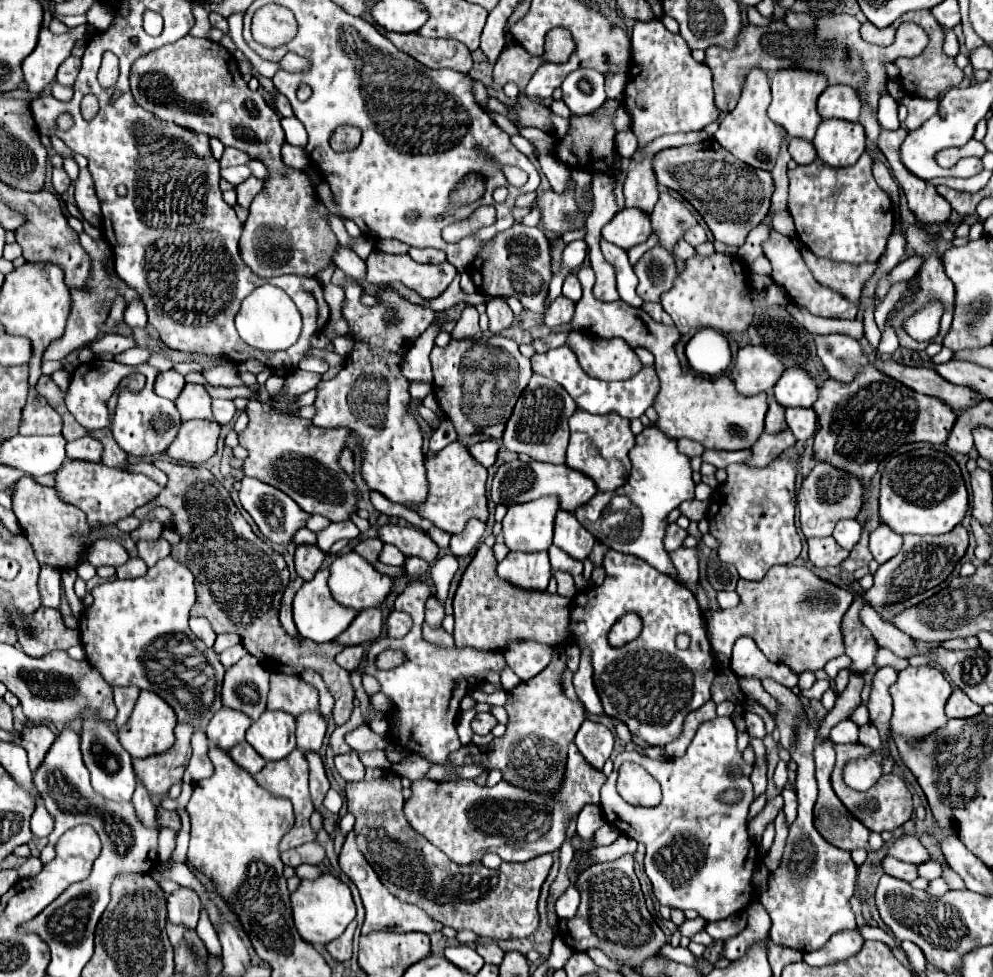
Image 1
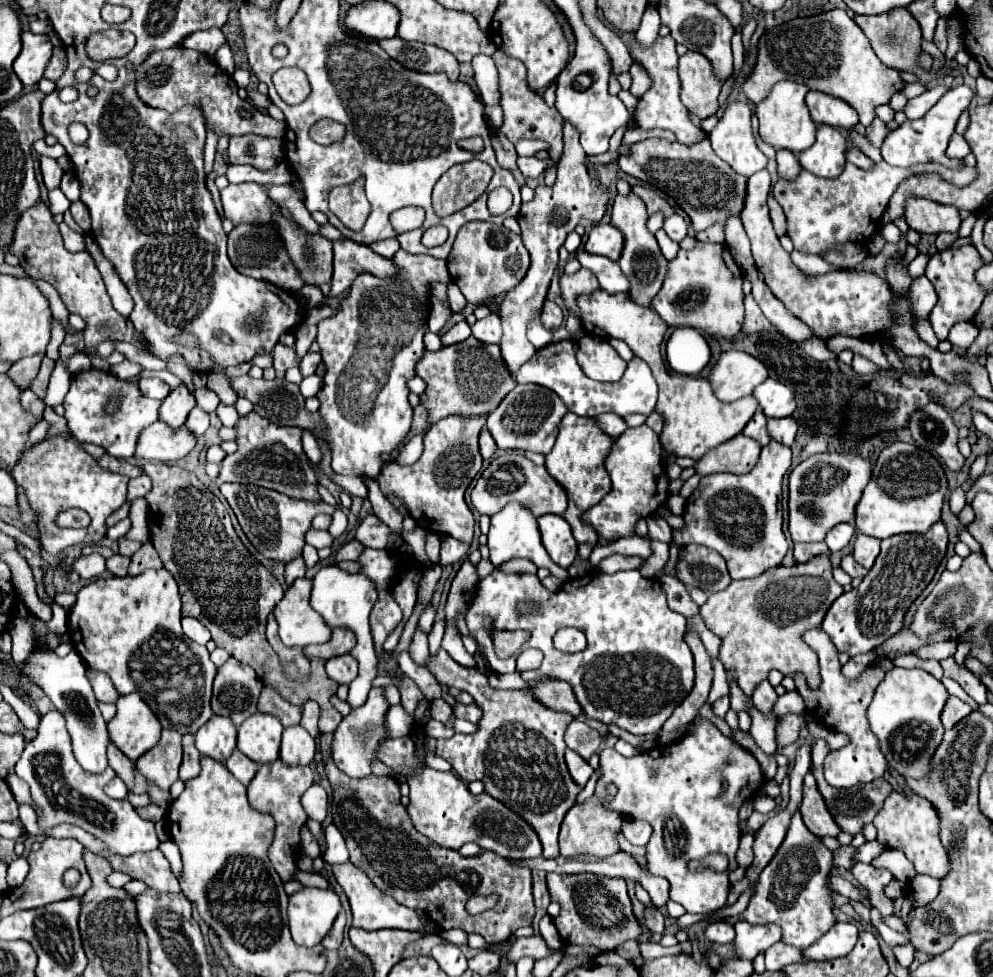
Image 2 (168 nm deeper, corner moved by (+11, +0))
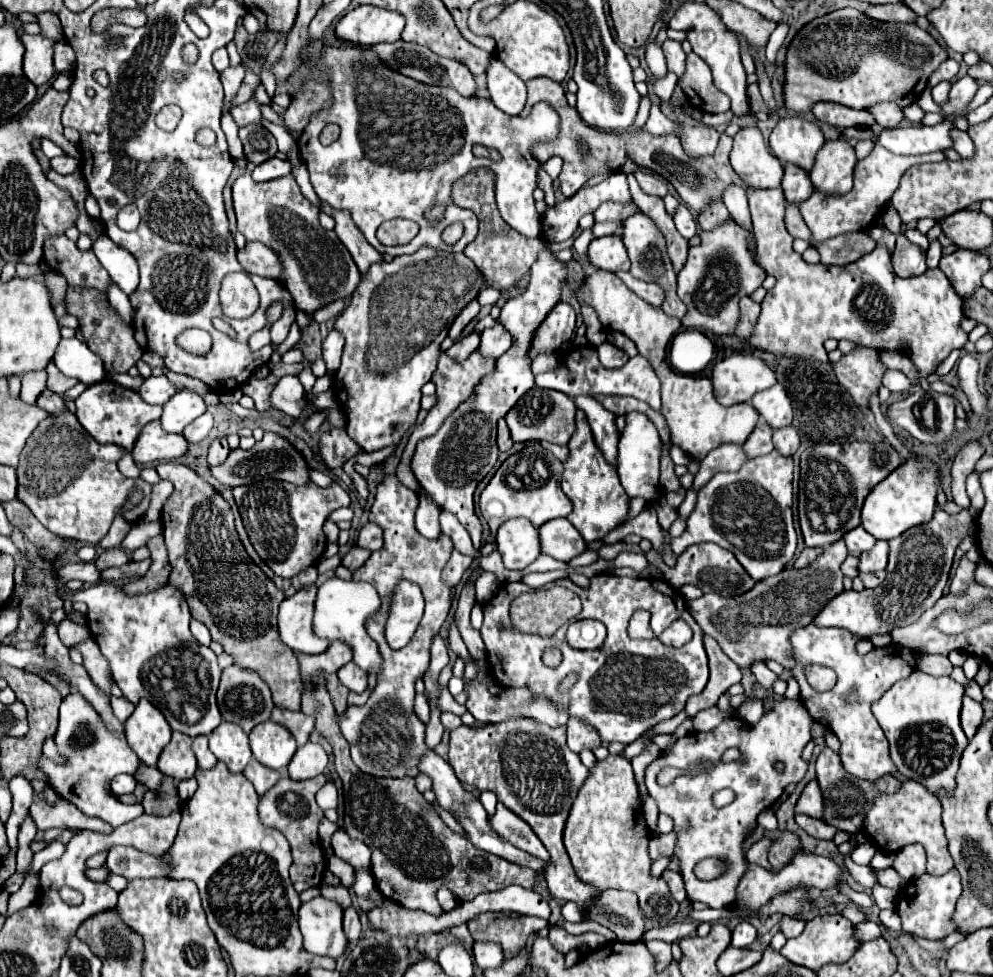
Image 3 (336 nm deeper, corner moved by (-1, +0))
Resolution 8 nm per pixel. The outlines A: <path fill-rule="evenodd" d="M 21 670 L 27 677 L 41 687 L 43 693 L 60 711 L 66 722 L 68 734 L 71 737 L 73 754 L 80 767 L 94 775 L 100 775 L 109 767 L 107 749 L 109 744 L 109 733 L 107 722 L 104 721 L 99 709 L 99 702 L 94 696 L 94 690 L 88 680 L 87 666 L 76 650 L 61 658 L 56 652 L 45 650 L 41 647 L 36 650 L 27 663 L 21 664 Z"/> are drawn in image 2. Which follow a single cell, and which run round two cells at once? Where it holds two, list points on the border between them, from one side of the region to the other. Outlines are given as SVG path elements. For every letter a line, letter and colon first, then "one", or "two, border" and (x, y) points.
A: one

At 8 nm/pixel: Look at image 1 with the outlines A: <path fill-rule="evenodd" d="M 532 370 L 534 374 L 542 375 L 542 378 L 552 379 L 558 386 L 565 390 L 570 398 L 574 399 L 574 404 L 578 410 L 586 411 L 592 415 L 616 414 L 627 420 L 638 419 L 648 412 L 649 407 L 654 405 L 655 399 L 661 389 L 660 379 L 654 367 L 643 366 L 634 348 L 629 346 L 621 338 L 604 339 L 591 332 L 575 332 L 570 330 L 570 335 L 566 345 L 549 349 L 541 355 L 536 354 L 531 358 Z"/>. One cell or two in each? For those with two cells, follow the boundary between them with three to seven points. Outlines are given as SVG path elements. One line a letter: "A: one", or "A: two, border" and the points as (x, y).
A: two, border (566, 345), (572, 348), (577, 362), (589, 375), (603, 380), (630, 378), (644, 366)

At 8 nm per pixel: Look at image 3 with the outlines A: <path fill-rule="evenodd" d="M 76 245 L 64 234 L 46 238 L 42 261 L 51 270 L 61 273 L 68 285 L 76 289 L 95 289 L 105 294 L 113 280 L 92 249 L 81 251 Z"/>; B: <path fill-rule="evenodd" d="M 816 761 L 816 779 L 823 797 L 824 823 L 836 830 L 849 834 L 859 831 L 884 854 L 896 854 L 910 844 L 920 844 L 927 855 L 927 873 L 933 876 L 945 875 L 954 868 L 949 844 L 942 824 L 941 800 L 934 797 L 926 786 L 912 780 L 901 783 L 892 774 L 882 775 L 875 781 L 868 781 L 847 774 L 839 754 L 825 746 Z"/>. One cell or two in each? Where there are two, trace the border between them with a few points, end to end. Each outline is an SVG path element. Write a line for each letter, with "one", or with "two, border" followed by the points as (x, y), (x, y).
A: one
B: two, border (901, 783), (896, 790), (881, 791), (873, 798), (863, 818), (861, 830)

